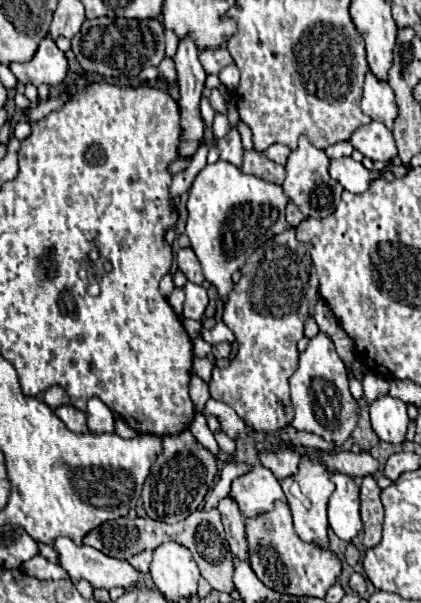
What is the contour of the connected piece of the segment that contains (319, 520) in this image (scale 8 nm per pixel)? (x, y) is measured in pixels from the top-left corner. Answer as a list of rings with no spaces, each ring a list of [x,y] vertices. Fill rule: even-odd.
[[[302,456],[298,472],[288,478],[278,480],[282,484],[282,490],[286,492],[286,498],[288,498],[290,510],[292,510],[292,518],[294,518],[294,528],[296,528],[298,536],[304,542],[316,542],[322,548],[328,546],[326,504],[334,492],[334,482],[330,480],[332,474],[334,472],[330,472],[330,468],[326,468],[326,464],[318,464],[318,460],[310,460],[310,456]]]

